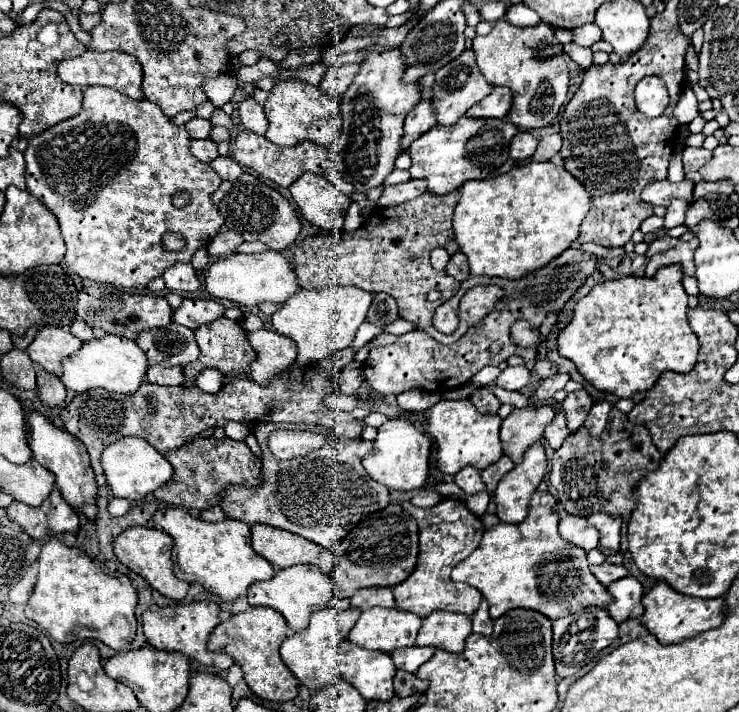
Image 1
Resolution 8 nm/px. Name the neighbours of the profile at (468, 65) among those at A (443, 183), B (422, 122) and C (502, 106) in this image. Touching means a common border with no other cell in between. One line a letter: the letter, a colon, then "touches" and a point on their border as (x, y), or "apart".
A: touches (453, 123)
B: touches (434, 108)
C: touches (479, 101)

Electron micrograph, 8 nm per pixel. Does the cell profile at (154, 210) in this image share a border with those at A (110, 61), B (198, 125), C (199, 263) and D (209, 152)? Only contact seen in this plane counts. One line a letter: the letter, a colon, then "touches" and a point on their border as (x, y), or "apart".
A: touches (115, 89)
B: touches (188, 132)
C: touches (196, 250)
D: touches (194, 155)

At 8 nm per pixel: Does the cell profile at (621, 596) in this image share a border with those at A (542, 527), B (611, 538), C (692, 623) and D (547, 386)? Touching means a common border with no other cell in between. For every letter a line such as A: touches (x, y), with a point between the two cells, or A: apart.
A: touches (610, 597)
B: apart
C: touches (642, 605)
D: apart

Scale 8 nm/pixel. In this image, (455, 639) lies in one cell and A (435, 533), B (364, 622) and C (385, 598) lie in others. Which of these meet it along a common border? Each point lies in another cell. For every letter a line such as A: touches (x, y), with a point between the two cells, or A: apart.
A: touches (448, 611)
B: touches (418, 631)
C: apart

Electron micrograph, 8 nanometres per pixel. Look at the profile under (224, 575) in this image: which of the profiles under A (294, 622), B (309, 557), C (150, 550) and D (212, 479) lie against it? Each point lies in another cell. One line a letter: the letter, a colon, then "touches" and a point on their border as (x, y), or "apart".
A: touches (260, 580)
B: touches (258, 553)
C: touches (170, 537)
D: touches (171, 505)

